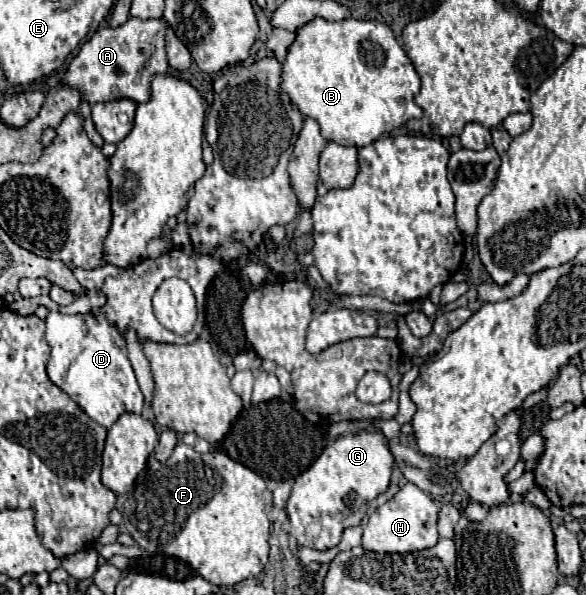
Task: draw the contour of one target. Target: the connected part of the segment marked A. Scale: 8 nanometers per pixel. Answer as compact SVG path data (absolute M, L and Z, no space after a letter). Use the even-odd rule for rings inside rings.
M129 18L123 26L111 28L99 28L79 50L77 56L71 58L61 84L75 88L81 92L81 98L89 104L97 104L97 102L111 102L111 100L121 100L121 98L129 98L137 104L151 100L151 80L155 74L167 74L169 64L167 64L167 56L165 56L165 28L167 24L163 20L141 20L141 18Z

